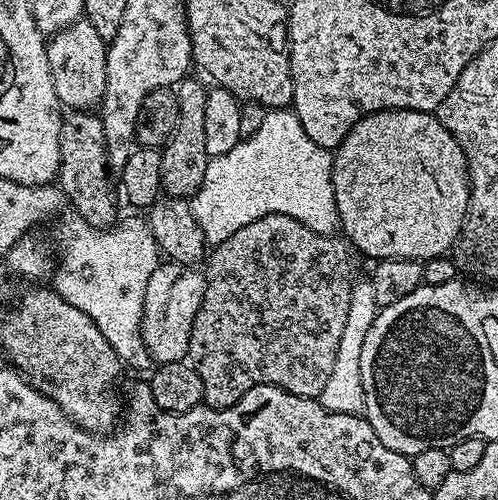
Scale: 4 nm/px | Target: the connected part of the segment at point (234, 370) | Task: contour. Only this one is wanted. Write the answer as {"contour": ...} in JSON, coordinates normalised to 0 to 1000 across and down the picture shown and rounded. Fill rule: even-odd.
{"contour":[[[534,430],[500,450],[492,458],[476,458],[468,474],[444,482],[422,504],[424,536],[414,536],[412,556],[416,576],[412,594],[404,594],[404,618],[396,618],[396,634],[388,634],[388,666],[380,666],[380,698],[376,718],[380,732],[392,740],[396,754],[404,754],[408,772],[408,806],[428,816],[466,814],[500,778],[516,770],[548,770],[572,778],[590,790],[608,790],[616,798],[639,794],[645,778],[653,778],[653,762],[669,746],[669,728],[677,722],[677,690],[685,690],[685,666],[693,662],[697,628],[701,626],[701,602],[705,600],[705,510],[699,488],[687,476],[671,468],[647,470],[596,442],[588,434],[570,430]]]}

